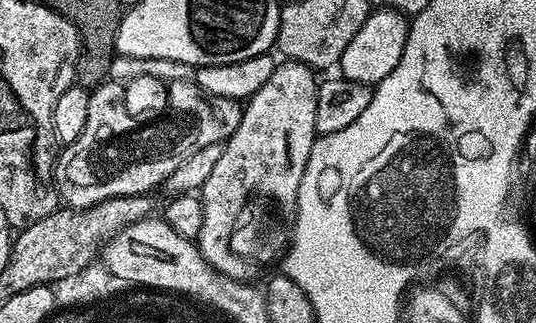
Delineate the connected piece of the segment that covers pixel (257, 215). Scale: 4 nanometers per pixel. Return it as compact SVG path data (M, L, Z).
M282 61L275 66L272 77L268 77L265 85L260 85L260 89L251 99L242 107L242 120L240 125L236 125L236 129L230 134L229 139L225 140L222 152L220 153L220 161L216 161L216 166L212 168L208 181L204 181L200 198L204 205L204 225L200 229L196 240L198 250L207 259L211 265L220 273L224 273L233 279L245 280L246 267L250 271L254 271L257 267L266 267L270 262L277 260L285 255L286 248L290 246L290 237L294 233L294 222L296 221L296 213L298 212L298 190L300 189L300 181L304 177L304 165L308 165L308 153L312 153L312 145L316 138L316 97L318 96L319 80L314 79L315 72L309 67L305 67L302 63L293 61Z

